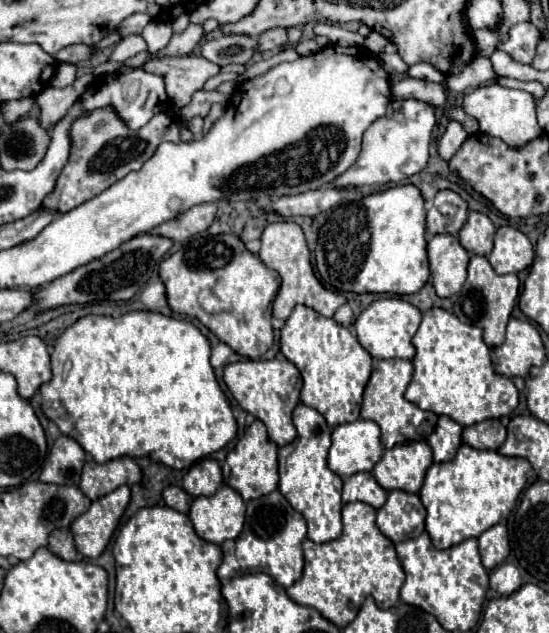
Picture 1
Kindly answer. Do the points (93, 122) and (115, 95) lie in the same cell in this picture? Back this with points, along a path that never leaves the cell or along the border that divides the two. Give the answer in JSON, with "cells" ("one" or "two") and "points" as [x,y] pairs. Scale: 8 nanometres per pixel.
{"cells":"two","points":[[79,114],[86,114],[97,108],[104,108],[110,105],[110,107],[117,109],[118,115],[121,116],[123,122],[127,125]]}

